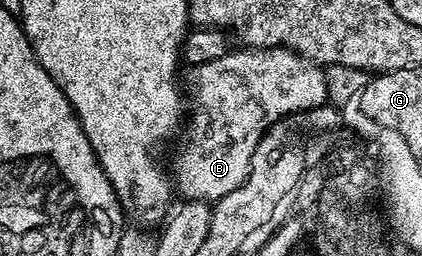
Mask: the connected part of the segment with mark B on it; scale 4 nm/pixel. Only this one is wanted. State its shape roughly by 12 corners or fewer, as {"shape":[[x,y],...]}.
{"shape":[[288,48],[195,64],[172,184],[216,202],[277,120],[327,103]]}

